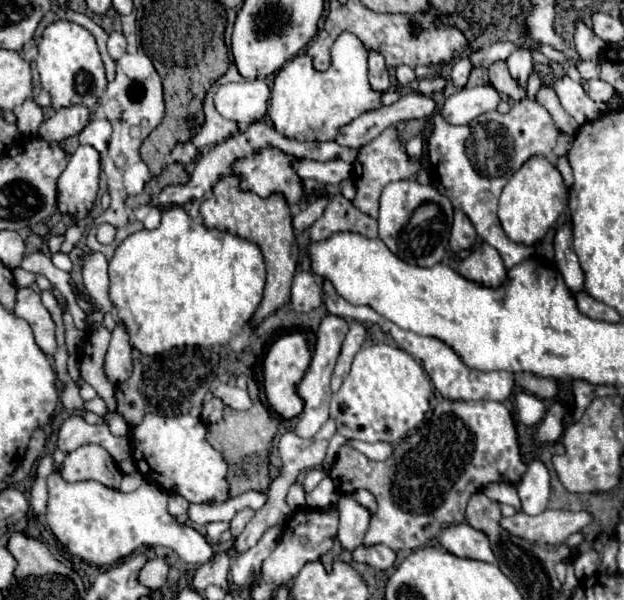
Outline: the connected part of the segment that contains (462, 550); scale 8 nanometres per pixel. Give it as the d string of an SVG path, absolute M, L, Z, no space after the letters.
M456 524L456 526L446 526L438 542L444 550L458 558L470 558L470 560L486 560L494 562L494 554L490 550L490 542L486 534L474 530L470 524Z

